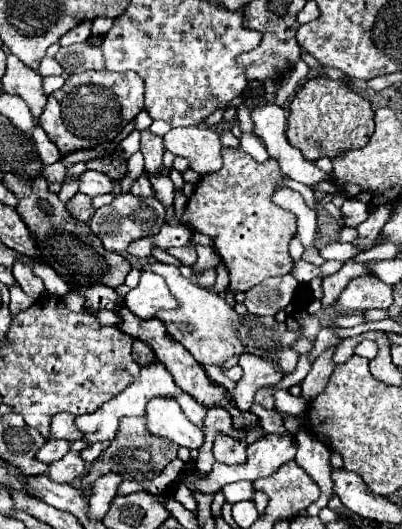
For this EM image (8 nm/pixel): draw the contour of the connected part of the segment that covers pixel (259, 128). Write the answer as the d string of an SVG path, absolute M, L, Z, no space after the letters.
M260 104L252 110L254 134L264 142L268 154L278 160L282 172L292 180L298 180L306 186L316 186L324 180L330 180L330 174L306 160L298 148L294 148L286 138L286 112L278 104Z

